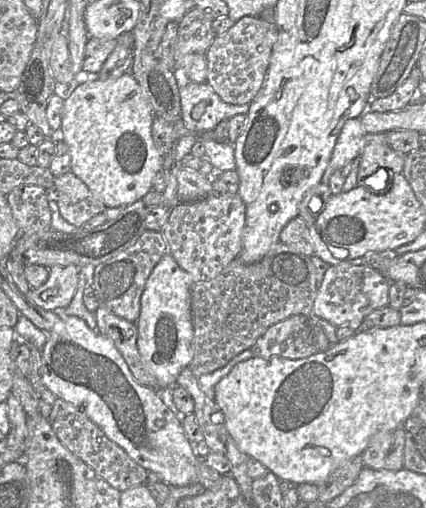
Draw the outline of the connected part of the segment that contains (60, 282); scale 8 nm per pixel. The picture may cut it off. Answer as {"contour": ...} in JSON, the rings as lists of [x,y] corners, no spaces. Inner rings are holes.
{"contour":[[[76,265],[52,266],[47,281],[38,288],[30,288],[26,298],[59,315],[70,304],[76,292],[78,274],[79,268]]]}

